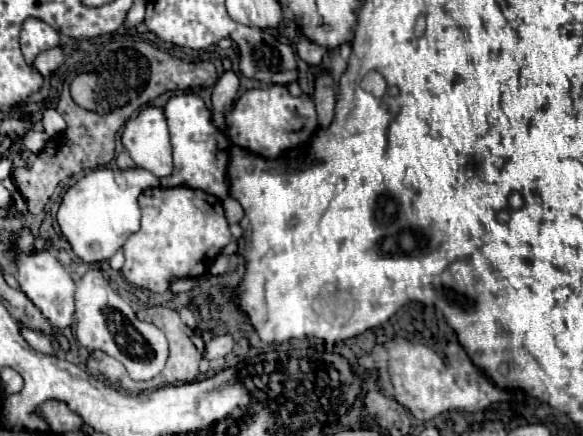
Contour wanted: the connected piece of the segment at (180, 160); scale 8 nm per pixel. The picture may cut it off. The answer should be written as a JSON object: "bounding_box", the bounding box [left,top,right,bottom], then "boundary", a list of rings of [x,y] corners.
{"bounding_box":[161,94,229,200],"boundary":[[[175,94],[165,106],[165,120],[171,132],[173,146],[173,166],[175,172],[169,178],[161,178],[163,188],[175,188],[187,184],[189,188],[203,190],[217,196],[219,200],[227,198],[227,162],[229,162],[229,138],[211,124],[211,112],[205,102],[195,94]]]}

